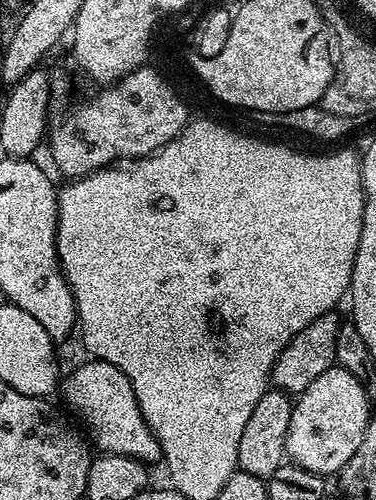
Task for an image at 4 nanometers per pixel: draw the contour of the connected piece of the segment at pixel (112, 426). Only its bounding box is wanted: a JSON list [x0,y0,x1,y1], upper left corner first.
[62,361,162,464]

